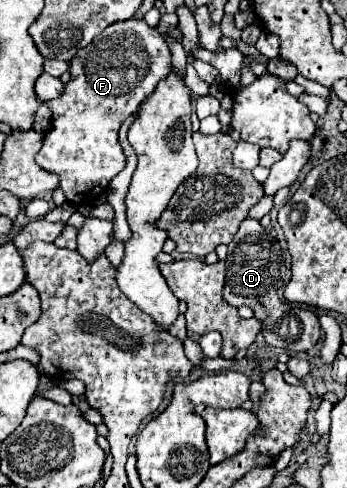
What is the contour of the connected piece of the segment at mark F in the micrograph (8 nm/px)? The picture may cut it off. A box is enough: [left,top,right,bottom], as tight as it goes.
[35,21,171,205]

